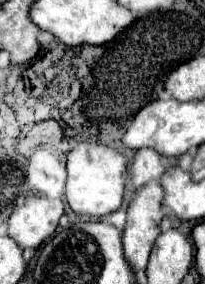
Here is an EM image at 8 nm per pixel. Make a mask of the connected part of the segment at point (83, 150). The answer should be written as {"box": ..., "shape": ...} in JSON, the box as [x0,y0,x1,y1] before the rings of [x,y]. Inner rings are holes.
{"box":[67,140,127,216],"shape":[[[79,140],[67,154],[67,202],[71,210],[85,216],[107,216],[115,212],[123,202],[127,164],[125,154],[91,140]]]}

